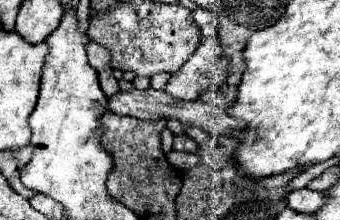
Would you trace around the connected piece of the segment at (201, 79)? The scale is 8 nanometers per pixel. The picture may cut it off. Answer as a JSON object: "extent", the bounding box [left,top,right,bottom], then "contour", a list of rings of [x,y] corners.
{"extent":[163,36,225,100],"contour":[[[211,36],[199,44],[195,54],[181,66],[179,72],[175,72],[169,78],[169,82],[165,84],[163,90],[169,92],[177,100],[195,100],[195,98],[199,98],[199,94],[203,90],[219,88],[223,82],[225,82],[225,60],[221,60],[221,46],[219,46],[217,36]]]}

